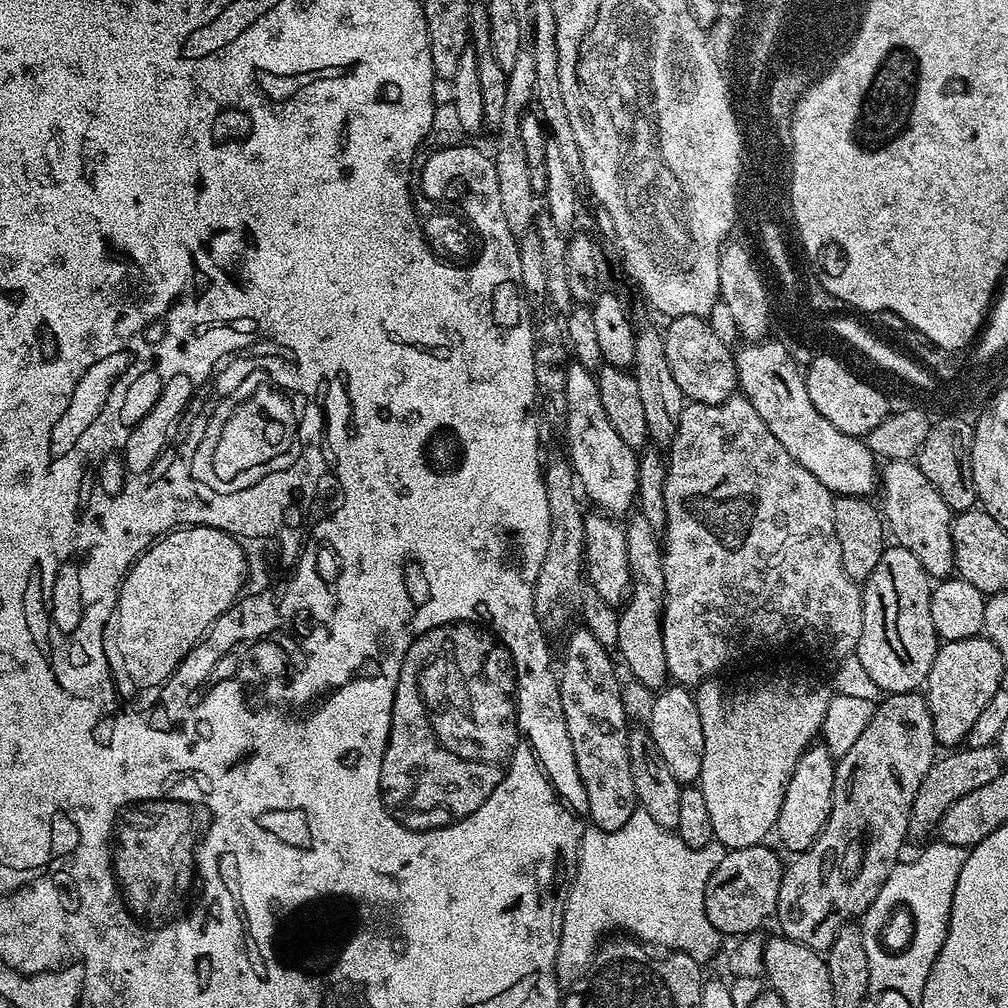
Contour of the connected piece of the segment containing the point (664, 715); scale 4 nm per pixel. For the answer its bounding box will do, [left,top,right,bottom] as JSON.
[646,686,702,786]

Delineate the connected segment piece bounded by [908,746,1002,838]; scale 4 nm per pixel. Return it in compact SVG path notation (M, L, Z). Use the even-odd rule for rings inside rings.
M964 746L944 755L930 766L926 778L922 778L922 786L918 786L918 794L914 794L914 806L908 823L909 837L928 836L931 832L933 835L937 831L944 812L950 810L950 806L954 806L954 802L958 802L962 794L970 794L970 790L978 790L978 786L986 786L986 782L998 778L1002 770L1000 753L992 746L977 748Z

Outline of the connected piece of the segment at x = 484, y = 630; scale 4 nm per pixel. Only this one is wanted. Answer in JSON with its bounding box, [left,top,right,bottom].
[377,615,524,837]

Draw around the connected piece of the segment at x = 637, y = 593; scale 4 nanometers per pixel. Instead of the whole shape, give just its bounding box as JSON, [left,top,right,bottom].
[615,514,670,690]

